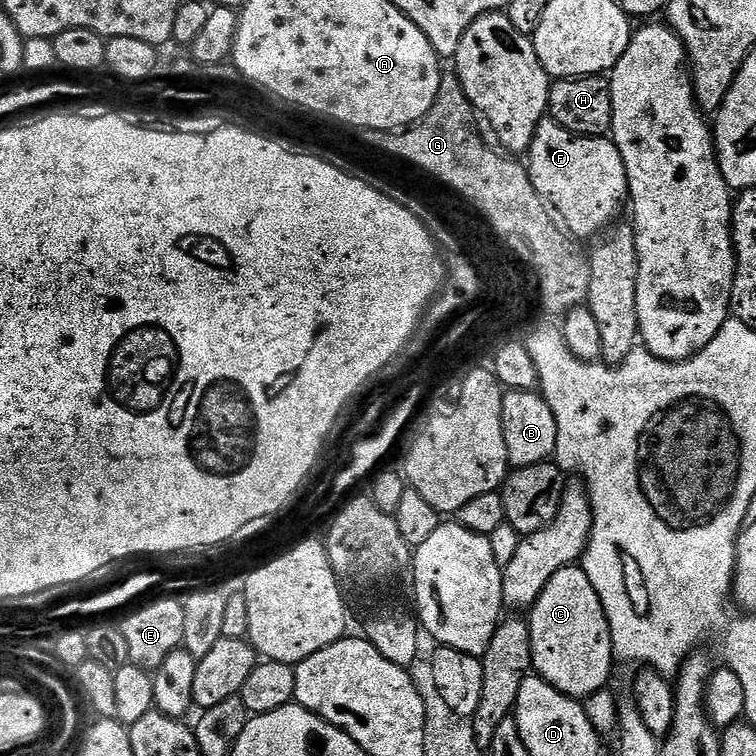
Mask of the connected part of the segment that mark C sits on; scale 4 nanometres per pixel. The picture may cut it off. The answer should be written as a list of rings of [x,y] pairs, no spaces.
[[[583,567],[558,570],[530,609],[528,629],[532,639],[532,672],[562,694],[587,698],[609,687],[612,676],[612,635],[598,590],[590,586]]]

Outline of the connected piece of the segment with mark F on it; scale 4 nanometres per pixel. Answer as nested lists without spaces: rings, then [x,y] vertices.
[[[551,118],[538,126],[526,153],[526,167],[534,190],[550,201],[563,227],[576,238],[603,232],[628,196],[626,166],[615,142],[608,136],[579,136]]]

